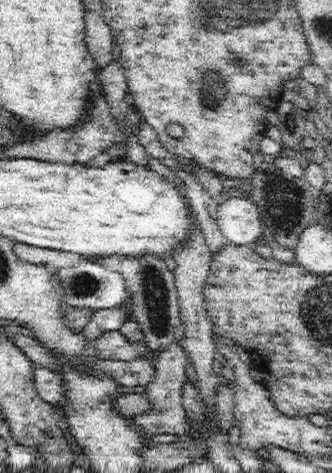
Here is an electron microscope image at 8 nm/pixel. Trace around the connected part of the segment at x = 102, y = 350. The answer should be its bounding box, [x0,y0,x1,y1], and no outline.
[93,330,147,362]

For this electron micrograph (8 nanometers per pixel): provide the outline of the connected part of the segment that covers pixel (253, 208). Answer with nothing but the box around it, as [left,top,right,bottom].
[216,198,263,245]

